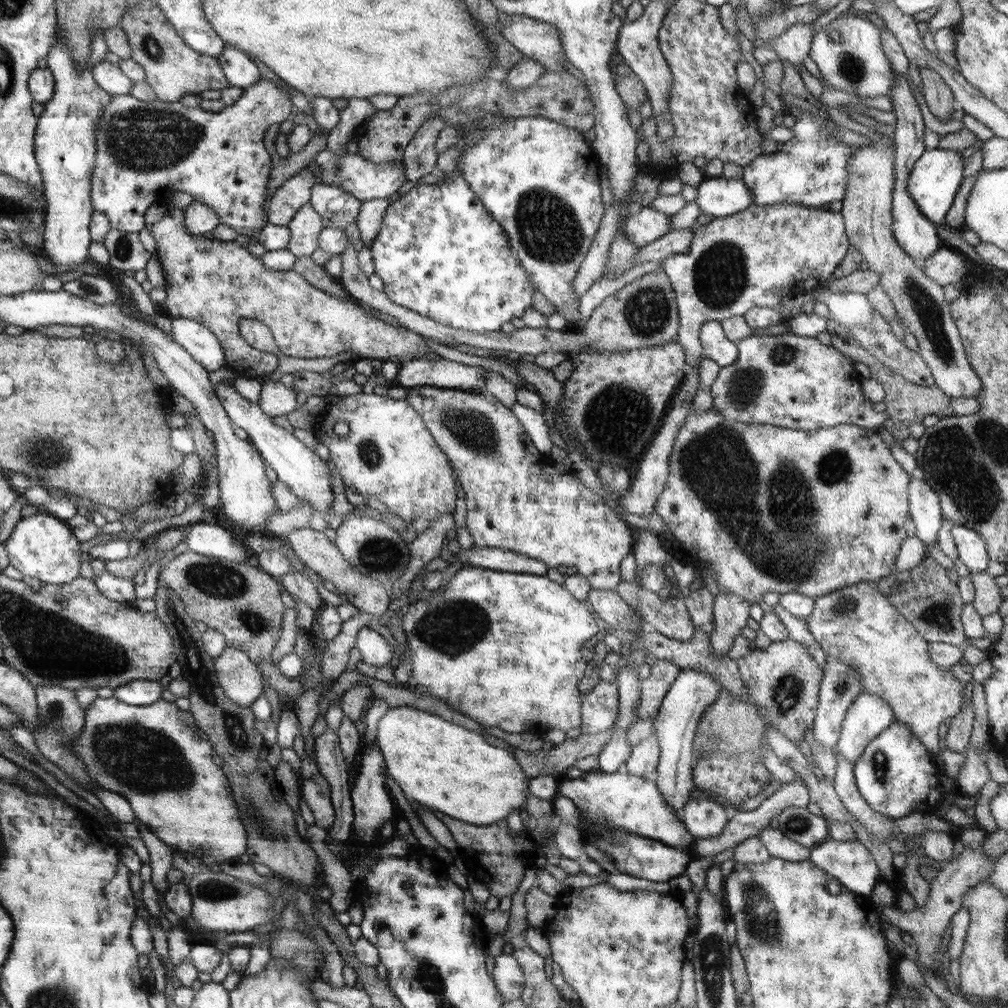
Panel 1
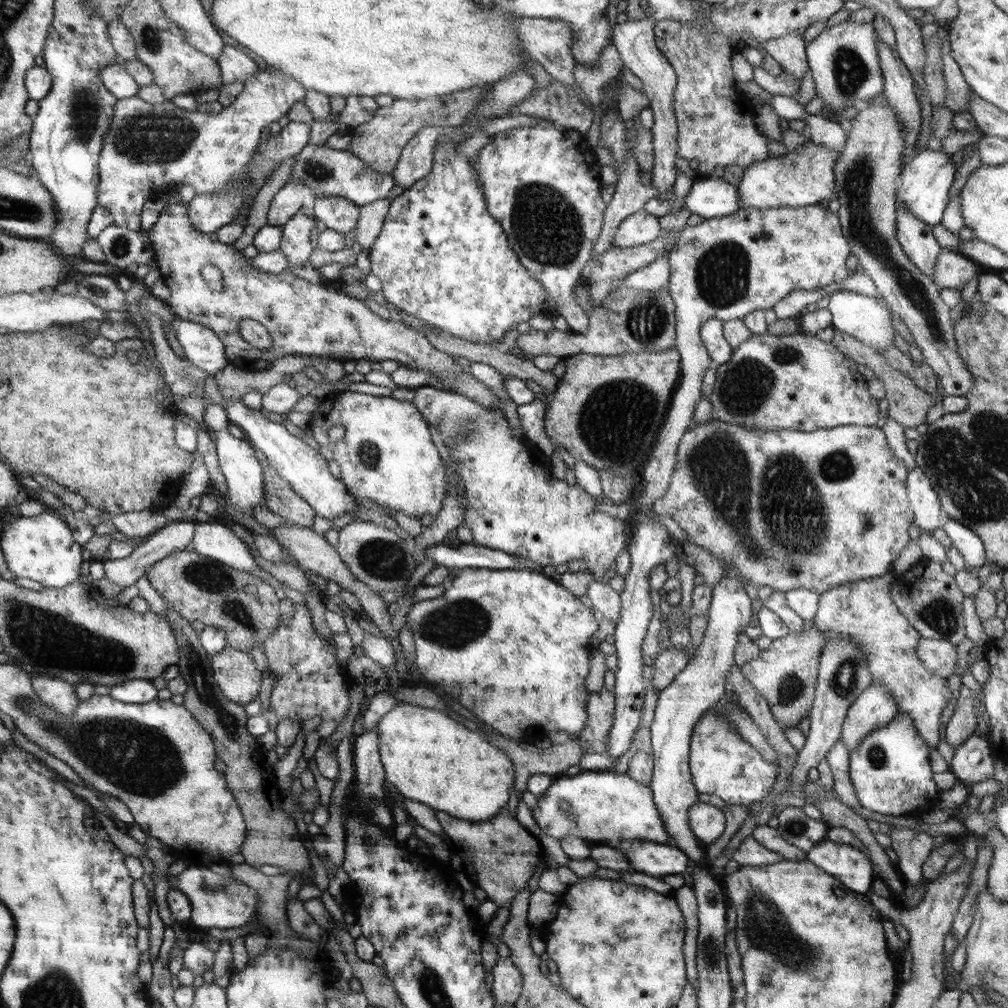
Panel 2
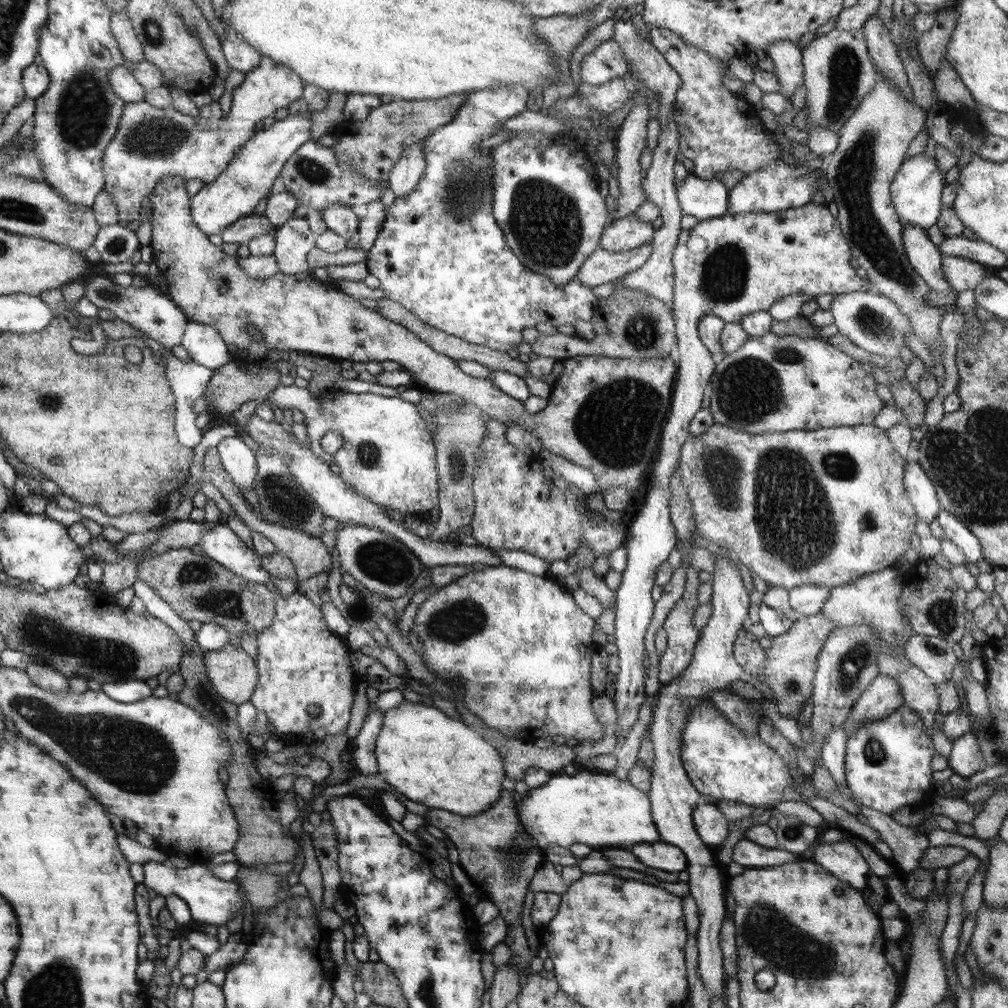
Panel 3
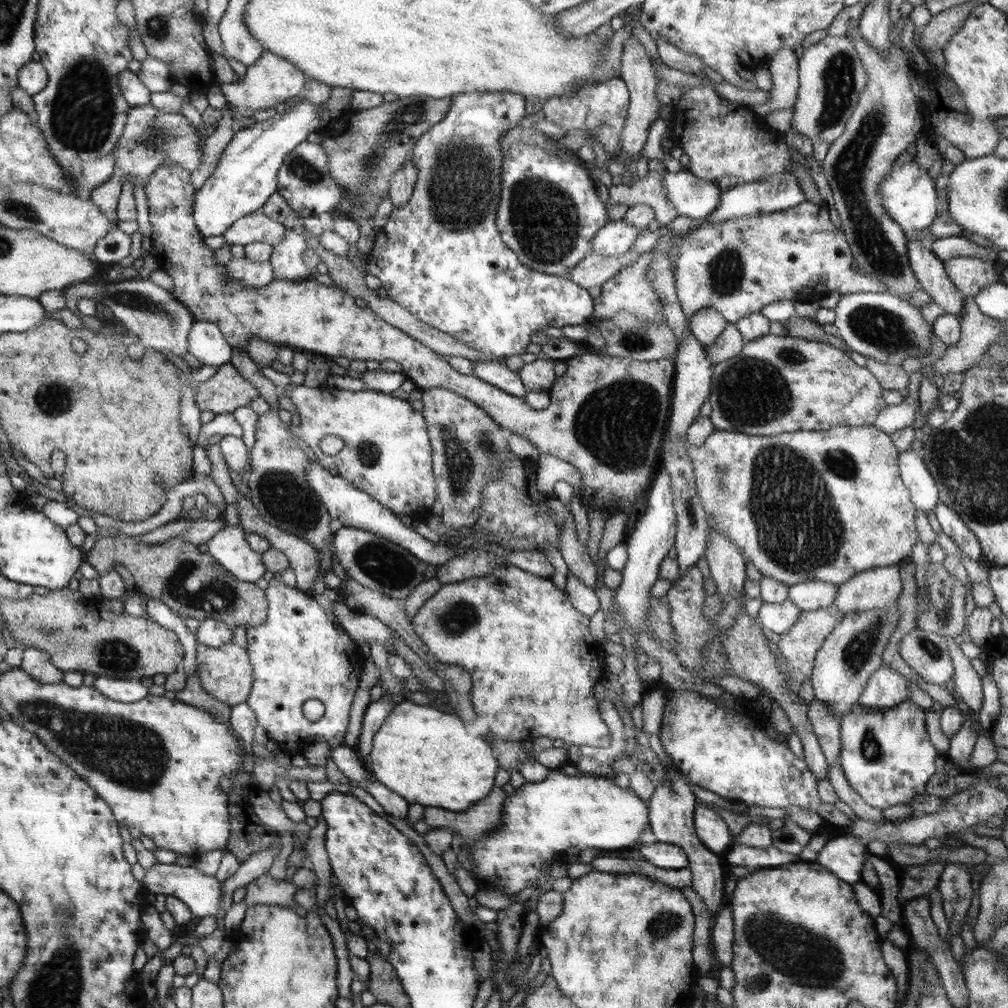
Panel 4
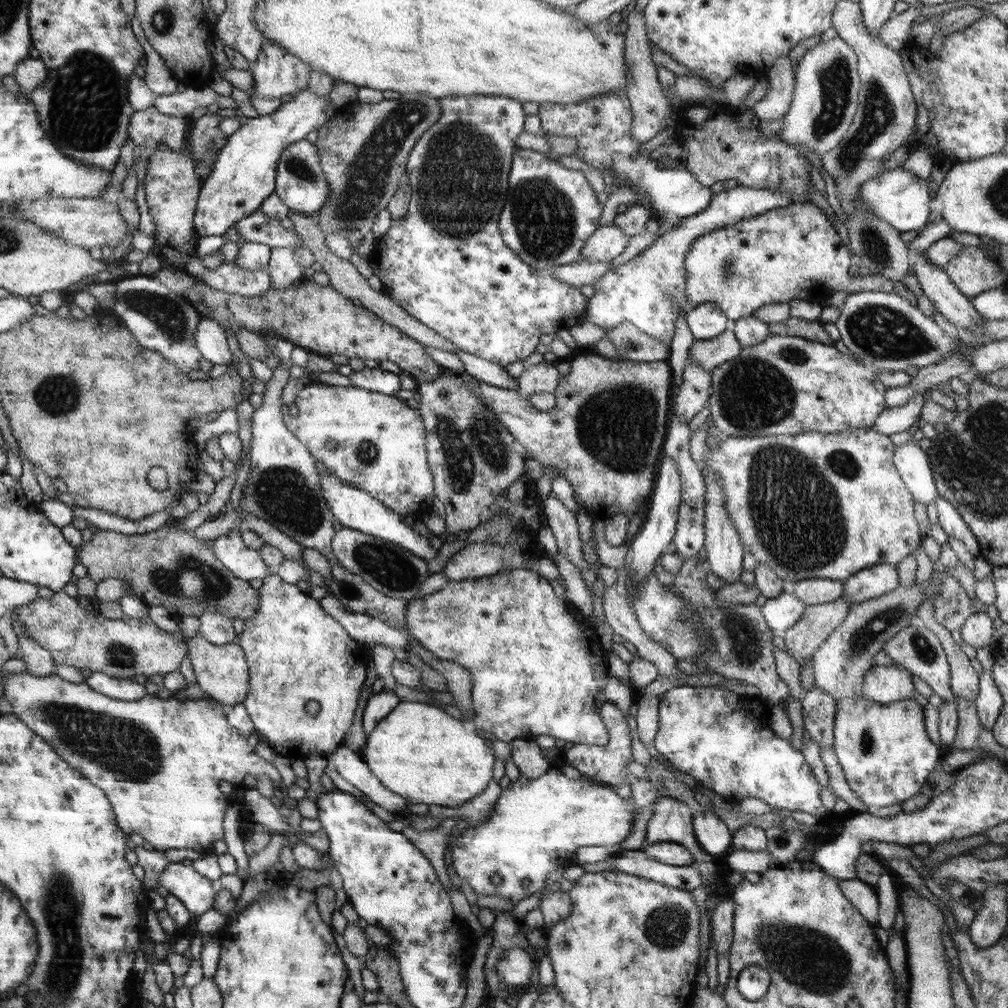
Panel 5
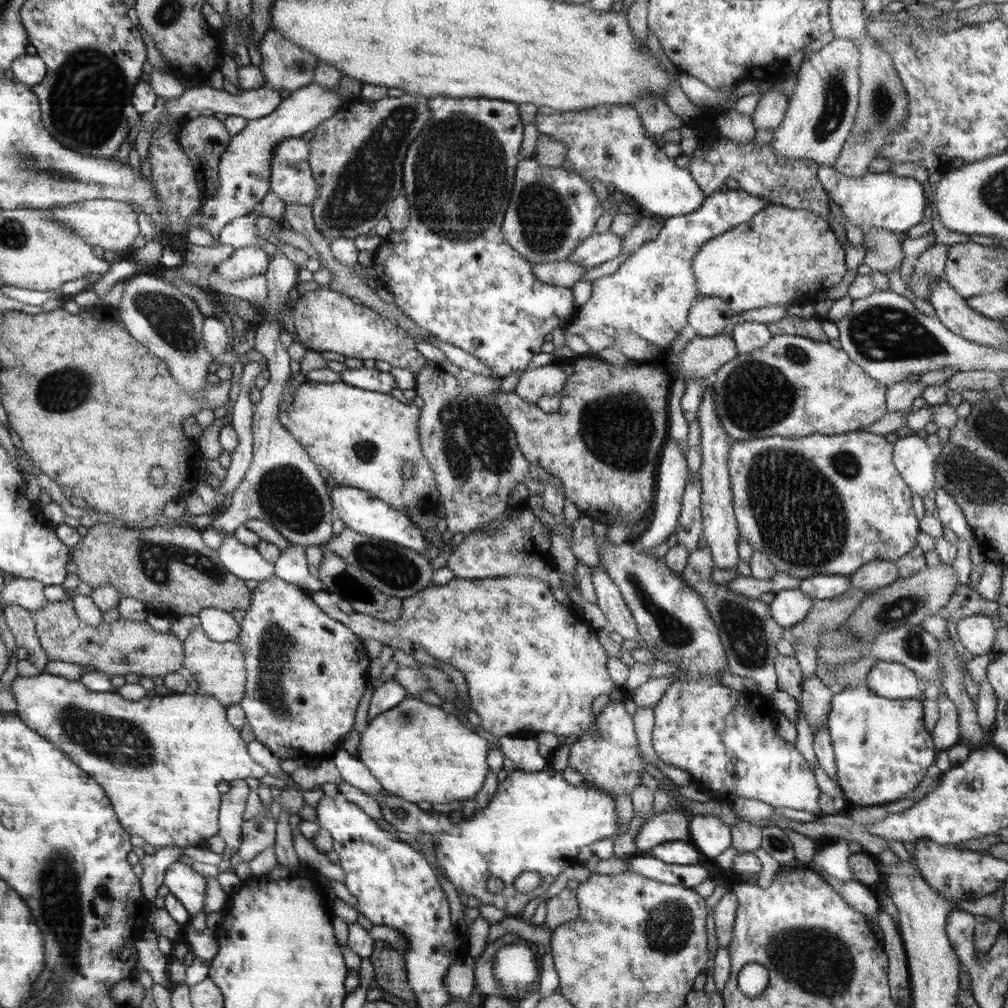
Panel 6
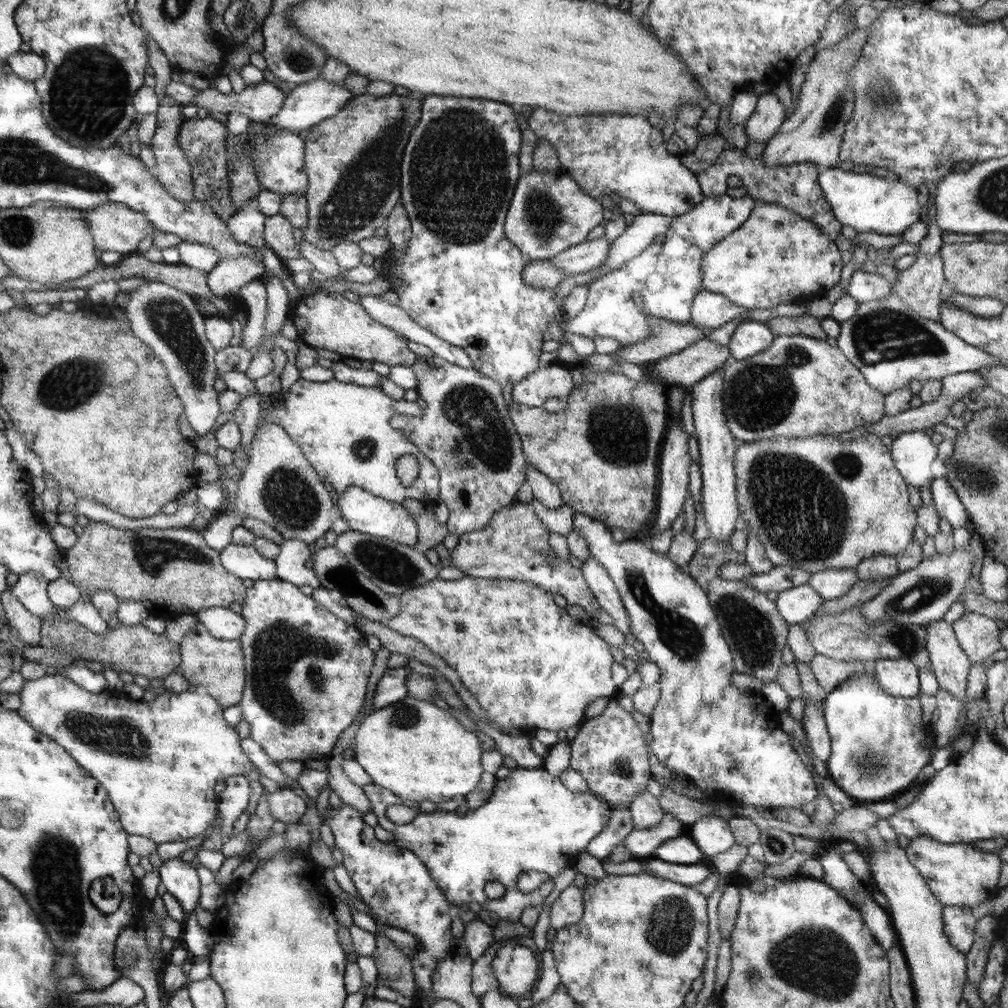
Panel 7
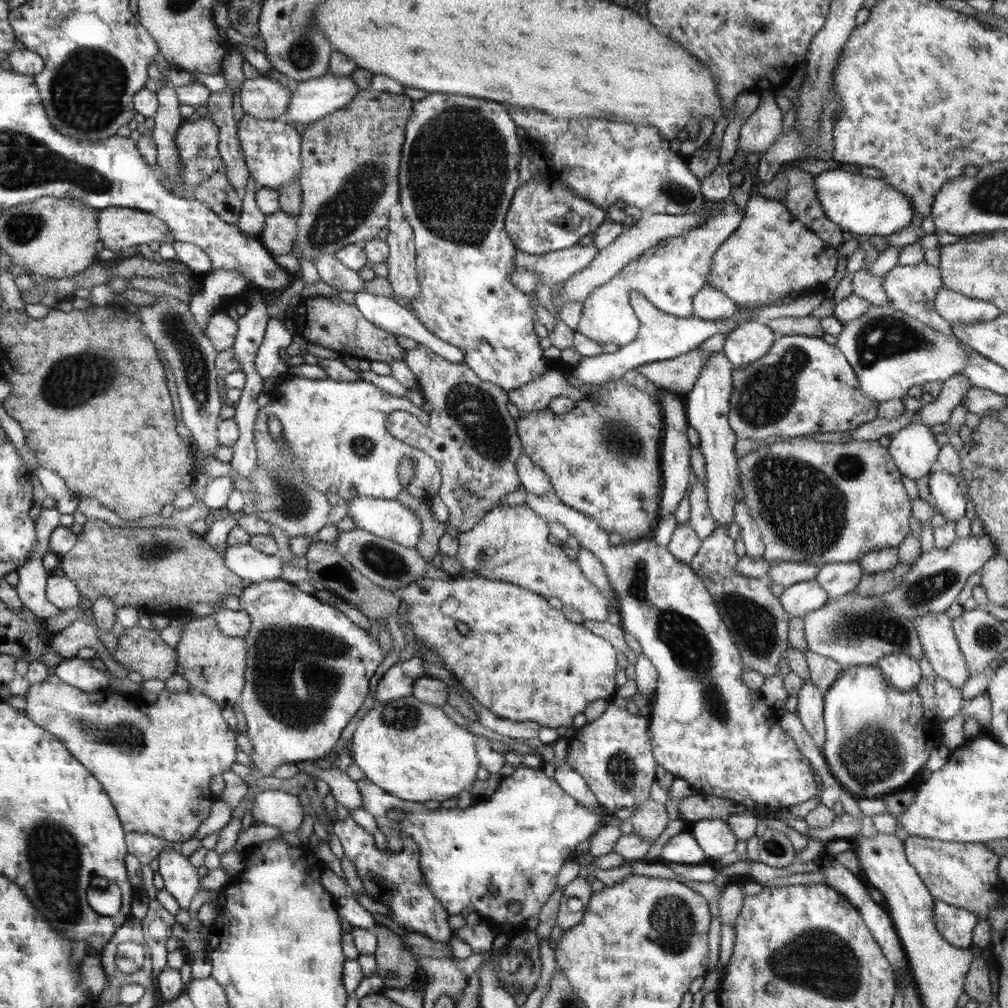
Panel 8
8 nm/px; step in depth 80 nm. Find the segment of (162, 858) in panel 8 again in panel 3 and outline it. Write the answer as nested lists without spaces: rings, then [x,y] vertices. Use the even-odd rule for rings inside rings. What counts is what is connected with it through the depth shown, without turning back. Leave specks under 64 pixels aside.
[[[197,859],[190,867],[175,868],[169,863],[160,863],[154,861],[144,862],[144,886],[151,888],[162,897],[174,894],[186,902],[191,911],[191,918],[199,923],[206,925],[227,925],[228,922],[235,919],[239,911],[244,912],[244,900],[239,895],[240,883],[224,881],[219,879],[208,870],[204,865],[198,864]]]

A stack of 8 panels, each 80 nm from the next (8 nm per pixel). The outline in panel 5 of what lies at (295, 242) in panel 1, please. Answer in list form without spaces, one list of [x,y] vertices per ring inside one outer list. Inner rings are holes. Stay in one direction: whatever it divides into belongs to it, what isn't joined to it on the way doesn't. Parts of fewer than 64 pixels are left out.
[[[298,246],[271,248],[267,271],[271,275],[271,288],[286,288],[304,279],[306,268],[300,266],[293,253]]]

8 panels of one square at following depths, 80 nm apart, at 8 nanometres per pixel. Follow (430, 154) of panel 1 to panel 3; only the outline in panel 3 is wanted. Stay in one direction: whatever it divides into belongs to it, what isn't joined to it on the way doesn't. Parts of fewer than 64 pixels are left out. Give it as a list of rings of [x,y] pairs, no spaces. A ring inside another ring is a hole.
[[[425,138],[409,146],[406,152],[403,153],[401,160],[394,165],[392,172],[389,174],[390,180],[387,181],[387,186],[394,192],[397,200],[410,194],[419,183],[420,177],[426,168],[423,153],[424,143]]]

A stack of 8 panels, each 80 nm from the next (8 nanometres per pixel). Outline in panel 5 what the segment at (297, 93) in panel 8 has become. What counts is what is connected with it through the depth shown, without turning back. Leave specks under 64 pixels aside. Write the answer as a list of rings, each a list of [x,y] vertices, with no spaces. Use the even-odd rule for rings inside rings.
[[[310,89],[301,90],[294,100],[282,103],[276,112],[255,118],[244,118],[239,130],[227,137],[222,151],[215,159],[213,169],[201,183],[193,224],[201,236],[223,236],[242,218],[256,213],[264,204],[266,198],[272,196],[276,189],[277,166],[281,160],[282,151],[293,142],[306,139],[306,134],[318,130],[336,112],[332,111],[333,104],[328,95],[319,95]]]

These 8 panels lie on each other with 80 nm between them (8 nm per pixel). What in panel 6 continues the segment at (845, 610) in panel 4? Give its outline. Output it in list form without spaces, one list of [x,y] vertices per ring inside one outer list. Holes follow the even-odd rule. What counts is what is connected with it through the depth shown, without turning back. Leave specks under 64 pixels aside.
[[[874,560],[850,575],[850,589],[862,589],[872,594],[876,589],[895,583],[899,577],[894,561]]]

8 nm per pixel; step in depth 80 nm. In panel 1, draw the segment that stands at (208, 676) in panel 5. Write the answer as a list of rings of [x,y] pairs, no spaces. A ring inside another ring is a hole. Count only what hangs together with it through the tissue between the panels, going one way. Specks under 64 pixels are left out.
[[[227,646],[220,656],[215,658],[217,681],[225,690],[225,694],[238,704],[238,707],[250,708],[257,701],[258,696],[262,694],[262,674],[258,670],[258,666],[254,664],[253,659],[241,651]]]

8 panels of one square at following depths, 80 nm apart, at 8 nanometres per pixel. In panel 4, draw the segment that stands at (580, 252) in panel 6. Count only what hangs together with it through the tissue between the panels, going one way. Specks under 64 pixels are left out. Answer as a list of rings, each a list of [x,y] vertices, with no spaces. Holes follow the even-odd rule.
[[[622,220],[609,221],[591,238],[591,252],[608,257],[626,254],[642,231]]]

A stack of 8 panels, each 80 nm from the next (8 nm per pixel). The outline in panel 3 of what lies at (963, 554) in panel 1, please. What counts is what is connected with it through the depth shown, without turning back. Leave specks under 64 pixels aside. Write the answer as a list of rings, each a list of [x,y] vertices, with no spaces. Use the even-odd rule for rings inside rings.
[[[940,509],[935,518],[938,524],[944,529],[945,537],[958,546],[964,554],[968,563],[976,564],[983,560],[983,551],[979,538],[949,510]]]

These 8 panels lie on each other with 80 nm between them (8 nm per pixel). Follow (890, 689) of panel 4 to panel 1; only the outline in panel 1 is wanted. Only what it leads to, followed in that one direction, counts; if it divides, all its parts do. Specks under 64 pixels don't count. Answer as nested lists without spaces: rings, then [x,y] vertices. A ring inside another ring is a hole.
[[[861,693],[845,714],[836,752],[854,764],[865,746],[894,721],[892,707],[880,696]]]

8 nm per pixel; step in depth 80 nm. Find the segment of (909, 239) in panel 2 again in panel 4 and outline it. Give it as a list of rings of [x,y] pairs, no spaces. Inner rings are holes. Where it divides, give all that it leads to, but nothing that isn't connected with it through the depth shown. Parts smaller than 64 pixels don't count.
[[[915,239],[907,241],[907,257],[922,290],[946,313],[954,314],[960,320],[965,311],[965,296],[949,279],[944,262],[924,247],[922,241]]]

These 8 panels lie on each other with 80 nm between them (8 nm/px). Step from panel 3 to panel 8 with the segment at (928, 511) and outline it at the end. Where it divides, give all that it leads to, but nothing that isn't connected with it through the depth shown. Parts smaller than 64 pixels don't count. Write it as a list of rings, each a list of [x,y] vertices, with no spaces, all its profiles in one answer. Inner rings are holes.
[[[908,424],[906,428],[890,435],[888,451],[892,461],[903,476],[920,480],[931,472],[941,447],[926,424]]]

